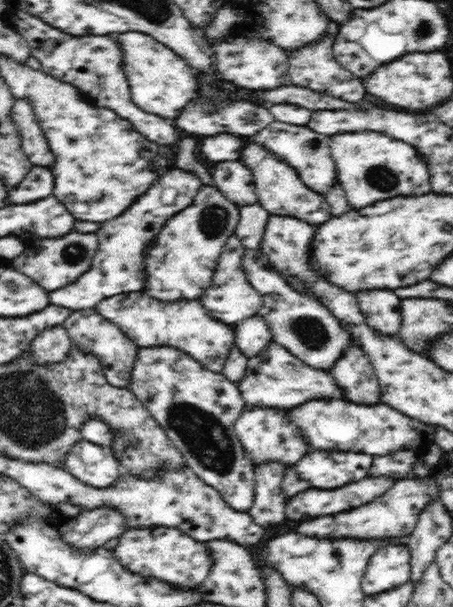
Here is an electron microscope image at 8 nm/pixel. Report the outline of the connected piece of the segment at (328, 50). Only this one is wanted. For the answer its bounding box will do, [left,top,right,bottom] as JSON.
[288,32,366,102]

